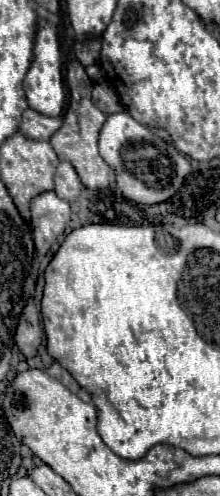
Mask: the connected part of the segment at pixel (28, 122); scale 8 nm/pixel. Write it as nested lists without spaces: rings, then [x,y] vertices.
[[[26,109],[22,113],[22,121],[20,121],[20,133],[24,133],[26,137],[32,139],[44,139],[48,141],[52,137],[52,133],[56,133],[62,125],[60,117],[46,117],[34,109]]]

